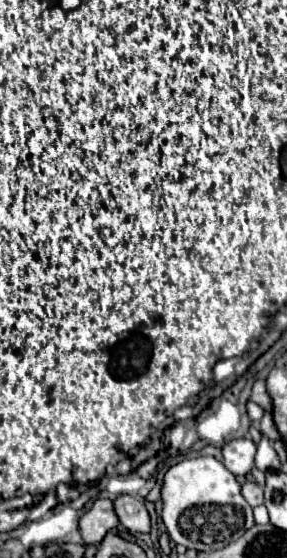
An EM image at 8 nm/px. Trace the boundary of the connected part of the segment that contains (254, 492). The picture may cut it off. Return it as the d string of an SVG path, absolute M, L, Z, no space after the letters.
M245 482L243 484L243 496L251 506L259 506L263 504L263 488L255 482Z

